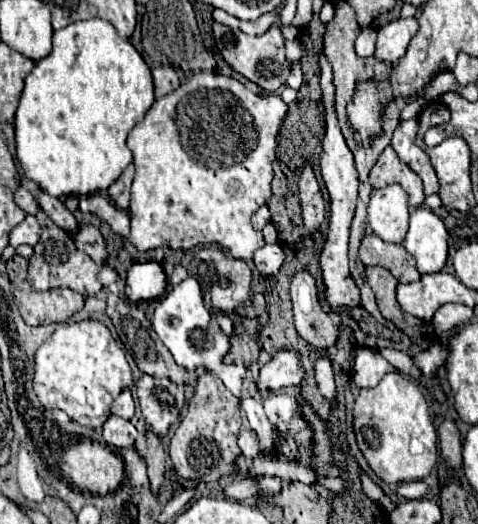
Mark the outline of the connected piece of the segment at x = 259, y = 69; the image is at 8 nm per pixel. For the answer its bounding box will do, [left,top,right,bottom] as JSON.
[214,23,290,93]

